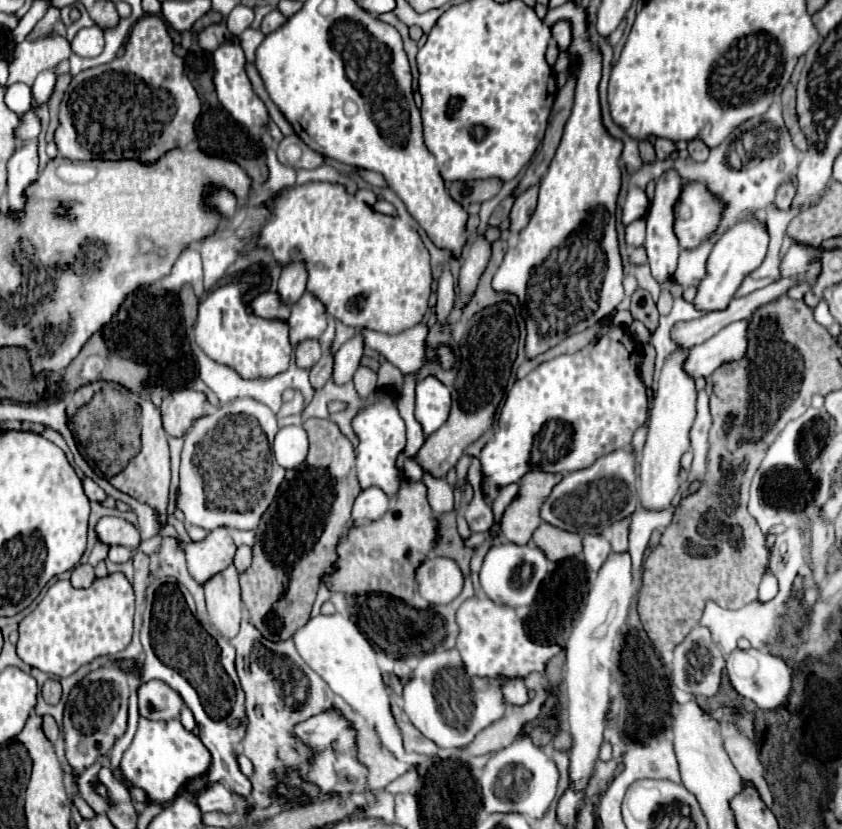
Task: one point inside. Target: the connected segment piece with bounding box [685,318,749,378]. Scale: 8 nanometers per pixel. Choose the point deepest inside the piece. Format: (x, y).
(729, 344)

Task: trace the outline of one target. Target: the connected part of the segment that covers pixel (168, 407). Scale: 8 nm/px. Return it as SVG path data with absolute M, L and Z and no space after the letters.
M183 388L167 394L159 410L165 432L169 436L181 438L189 432L197 418L203 418L207 414L207 396L203 392Z

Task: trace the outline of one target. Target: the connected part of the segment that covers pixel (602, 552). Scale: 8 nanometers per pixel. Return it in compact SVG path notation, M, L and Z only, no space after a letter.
M599 534L599 536L583 536L583 554L585 554L585 562L593 568L593 570L599 570L603 566L603 562L607 560L611 552L611 544L609 540Z

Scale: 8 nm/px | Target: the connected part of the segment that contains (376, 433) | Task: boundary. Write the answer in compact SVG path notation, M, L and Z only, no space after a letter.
M379 390L379 398L375 404L365 406L351 420L353 432L359 438L359 446L355 448L355 468L357 480L361 488L377 486L389 498L395 498L401 488L401 470L397 468L397 456L405 450L405 422L397 410L397 396L391 390Z

